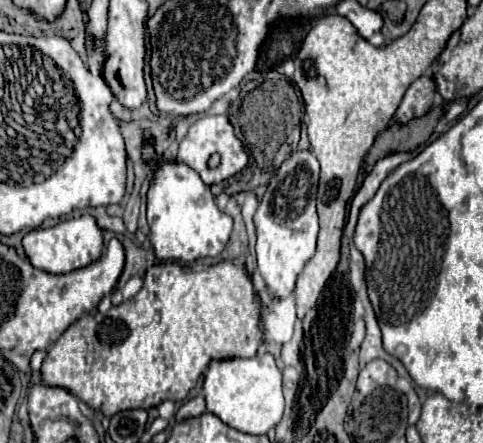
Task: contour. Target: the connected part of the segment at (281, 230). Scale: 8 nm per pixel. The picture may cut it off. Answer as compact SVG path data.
M294 152L270 180L266 194L254 216L256 224L256 262L258 272L266 282L266 290L272 300L284 300L292 294L298 274L316 250L318 214L316 214L316 190L318 190L320 166L316 156L306 152Z

